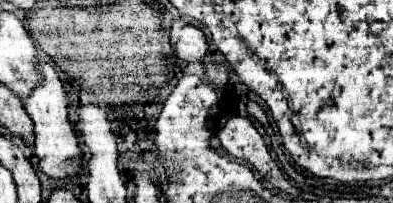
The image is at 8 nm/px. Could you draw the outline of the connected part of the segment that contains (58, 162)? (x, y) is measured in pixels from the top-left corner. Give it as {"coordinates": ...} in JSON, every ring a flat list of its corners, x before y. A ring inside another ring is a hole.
{"coordinates":[[38,60,36,64,42,74,42,84,38,84,28,98,24,98,24,110,34,122,34,154,40,158,40,168,44,174,50,178,74,178,80,170,80,160,82,160,82,150,78,146,76,130,68,120,68,100,62,88,62,82,56,74,56,70,44,62]]}

